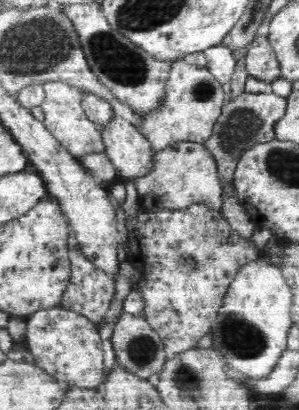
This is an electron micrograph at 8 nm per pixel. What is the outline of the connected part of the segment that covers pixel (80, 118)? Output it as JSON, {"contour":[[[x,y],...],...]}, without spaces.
{"contour":[[[48,81],[42,86],[45,91],[45,102],[40,106],[44,113],[43,123],[71,156],[78,159],[85,154],[105,152],[102,128],[92,122],[82,108],[83,92],[64,81]]]}

